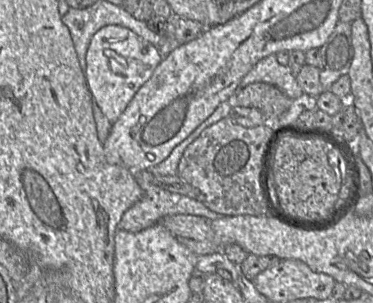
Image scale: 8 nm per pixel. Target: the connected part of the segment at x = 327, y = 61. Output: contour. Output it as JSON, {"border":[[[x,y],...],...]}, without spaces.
{"border":[[[338,21],[334,31],[320,47],[320,52],[320,83],[323,91],[328,91],[340,76],[349,72],[354,54],[351,23]]]}

